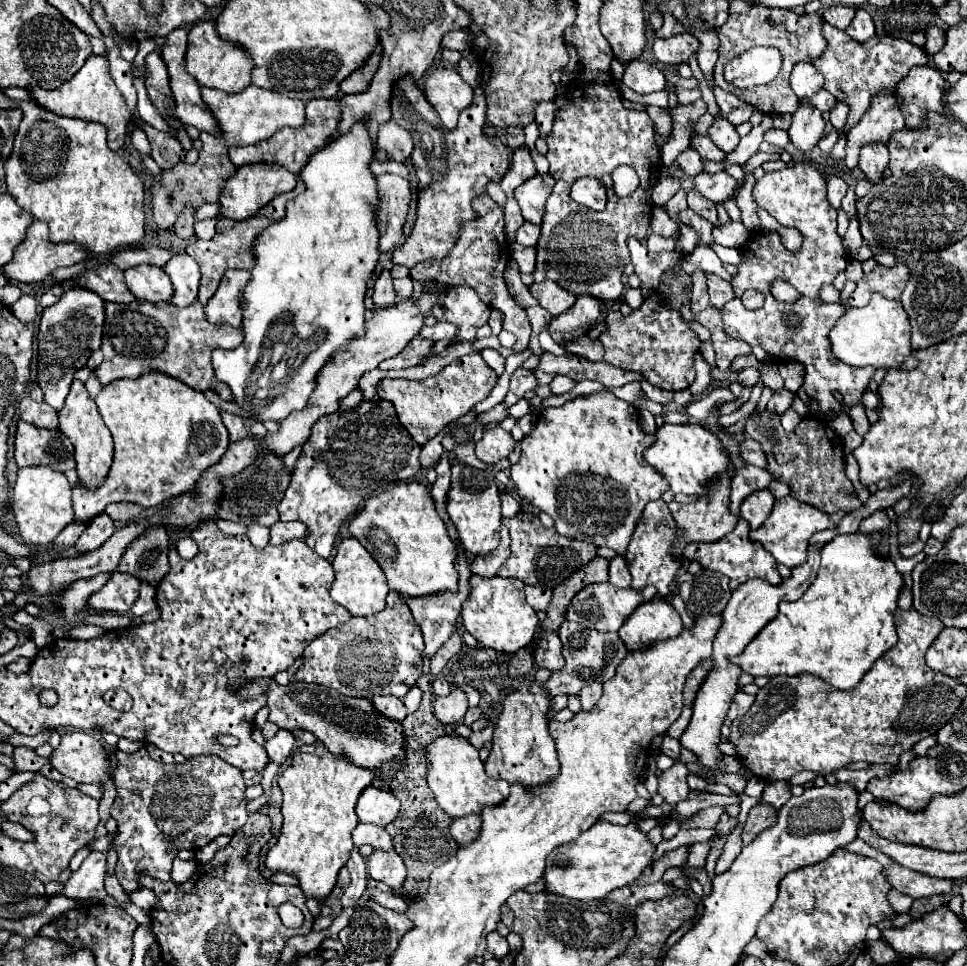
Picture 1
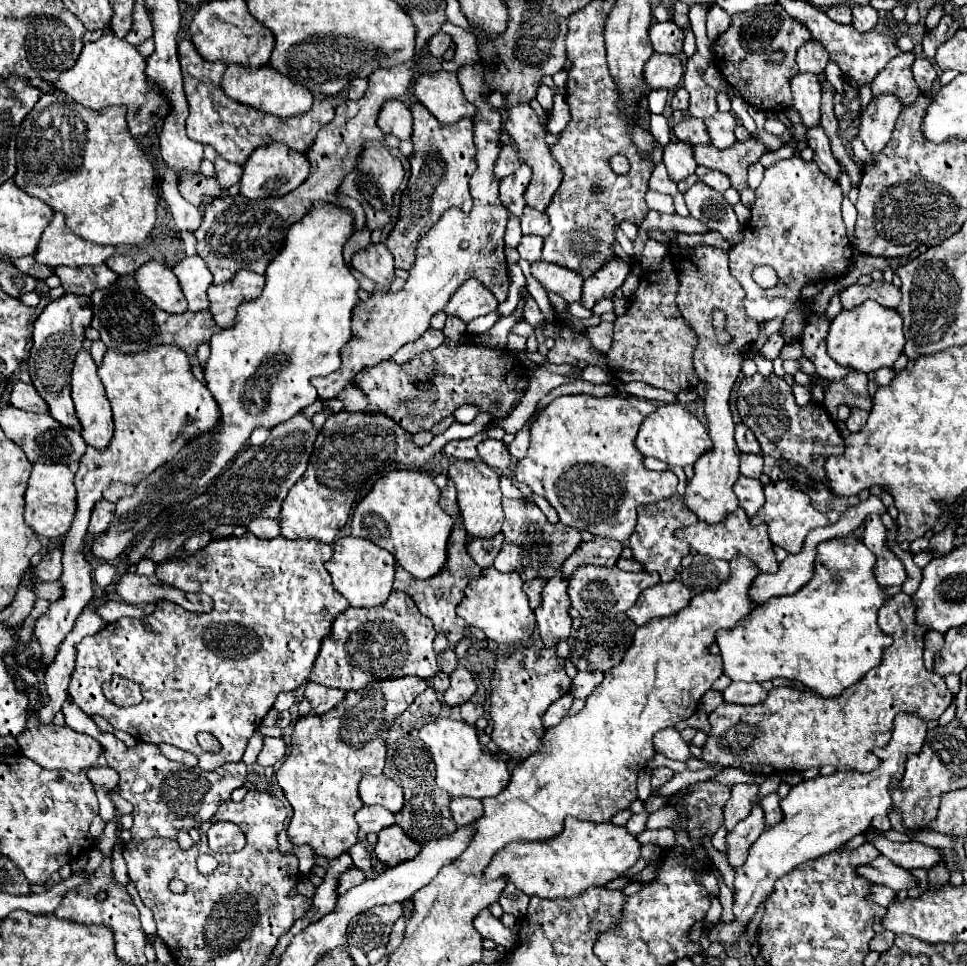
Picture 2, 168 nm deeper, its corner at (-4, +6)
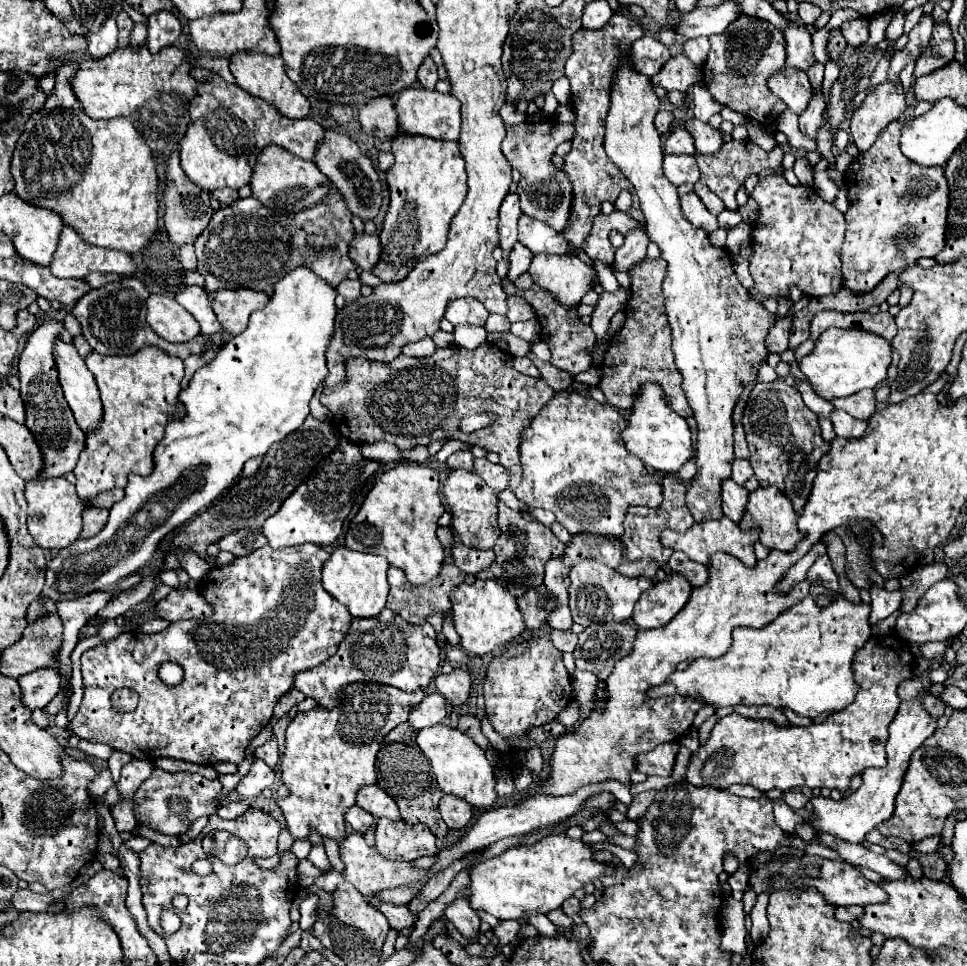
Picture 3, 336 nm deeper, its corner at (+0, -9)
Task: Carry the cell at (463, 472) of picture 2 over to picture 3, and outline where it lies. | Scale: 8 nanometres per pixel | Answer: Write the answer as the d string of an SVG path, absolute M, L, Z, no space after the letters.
M452 470L450 476L446 478L444 486L442 486L446 504L450 506L450 514L452 514L452 528L454 534L460 542L464 542L470 548L478 548L478 550L490 550L494 548L496 540L498 540L498 524L496 524L496 504L498 504L498 494L484 484L484 480L480 480L478 474L468 472L468 470Z

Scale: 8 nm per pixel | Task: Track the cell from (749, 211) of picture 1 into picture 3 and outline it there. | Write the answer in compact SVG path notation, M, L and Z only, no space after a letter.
M740 140L740 142L726 142L720 152L716 152L716 156L704 156L704 154L694 154L698 166L700 166L700 172L702 172L702 182L714 192L720 196L720 200L724 202L724 206L728 210L738 210L738 204L736 204L736 192L738 188L746 182L748 176L752 174L762 174L764 170L776 170L780 164L782 164L782 156L784 156L784 150L780 146L776 146L774 150L766 152L762 150L760 146L752 144L750 140Z

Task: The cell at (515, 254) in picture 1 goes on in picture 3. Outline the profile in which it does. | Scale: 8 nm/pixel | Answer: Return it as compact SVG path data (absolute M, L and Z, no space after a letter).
M516 242L514 248L512 248L512 252L510 252L510 256L508 256L508 260L510 260L508 278L516 280L522 272L528 270L528 266L532 262L532 252L528 252L528 248L524 248L520 242Z

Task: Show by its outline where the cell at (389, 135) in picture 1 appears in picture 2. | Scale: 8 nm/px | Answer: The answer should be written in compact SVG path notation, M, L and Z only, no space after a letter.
M388 101L378 117L378 127L384 135L394 135L400 141L410 141L412 135L412 115L402 101Z

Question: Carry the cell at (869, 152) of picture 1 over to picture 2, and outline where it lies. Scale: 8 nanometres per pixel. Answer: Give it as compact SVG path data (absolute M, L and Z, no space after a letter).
M878 97L860 115L860 139L872 155L888 145L900 111L902 107L896 97Z

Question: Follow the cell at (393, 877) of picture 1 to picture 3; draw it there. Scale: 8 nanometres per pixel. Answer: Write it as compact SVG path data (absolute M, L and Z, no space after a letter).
M380 818L376 824L376 848L390 860L416 860L438 852L436 836L422 824Z

